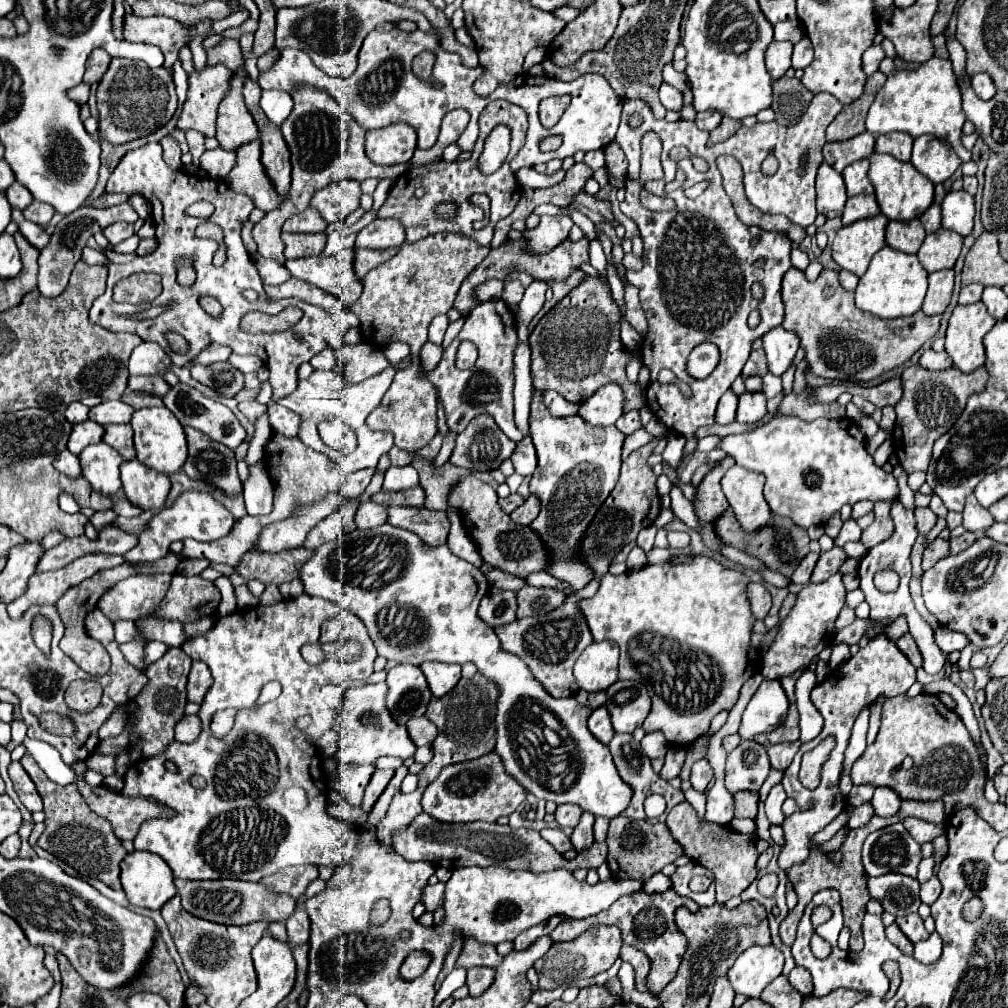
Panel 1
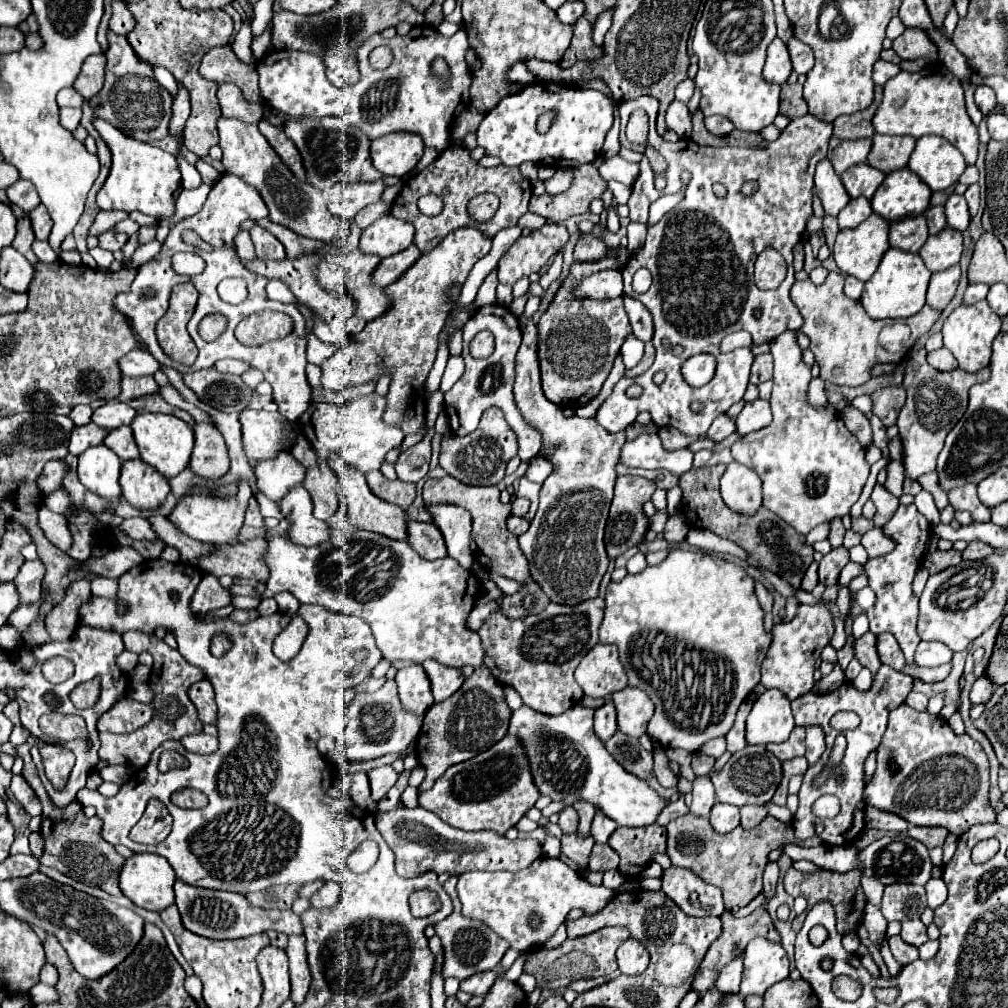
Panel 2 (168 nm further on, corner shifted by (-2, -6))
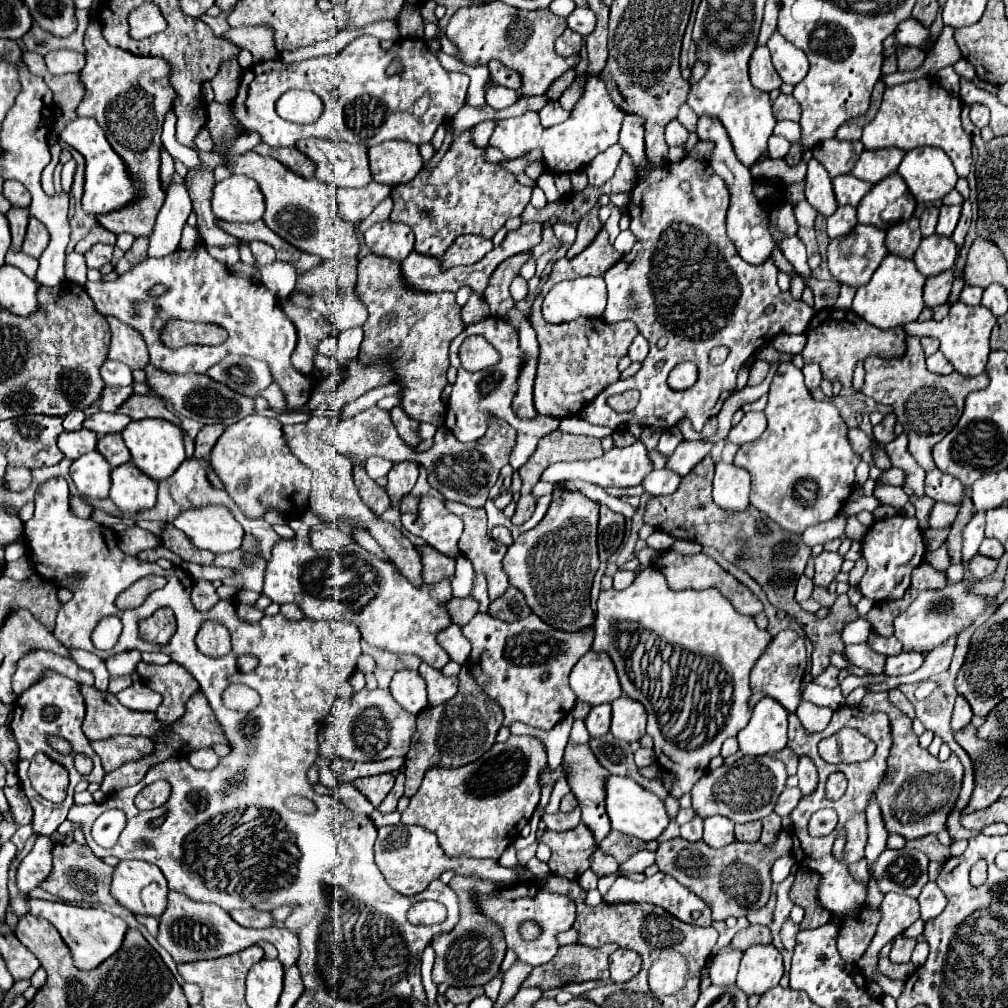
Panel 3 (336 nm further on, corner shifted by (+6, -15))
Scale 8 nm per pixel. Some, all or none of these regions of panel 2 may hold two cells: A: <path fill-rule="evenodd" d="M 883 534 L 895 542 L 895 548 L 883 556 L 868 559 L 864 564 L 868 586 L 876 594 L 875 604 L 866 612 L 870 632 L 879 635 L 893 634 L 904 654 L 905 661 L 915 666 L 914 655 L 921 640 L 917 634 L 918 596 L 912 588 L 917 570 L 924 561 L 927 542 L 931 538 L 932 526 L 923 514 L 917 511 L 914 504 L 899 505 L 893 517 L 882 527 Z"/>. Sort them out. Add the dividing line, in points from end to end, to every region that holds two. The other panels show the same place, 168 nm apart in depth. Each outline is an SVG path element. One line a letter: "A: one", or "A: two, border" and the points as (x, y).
A: one

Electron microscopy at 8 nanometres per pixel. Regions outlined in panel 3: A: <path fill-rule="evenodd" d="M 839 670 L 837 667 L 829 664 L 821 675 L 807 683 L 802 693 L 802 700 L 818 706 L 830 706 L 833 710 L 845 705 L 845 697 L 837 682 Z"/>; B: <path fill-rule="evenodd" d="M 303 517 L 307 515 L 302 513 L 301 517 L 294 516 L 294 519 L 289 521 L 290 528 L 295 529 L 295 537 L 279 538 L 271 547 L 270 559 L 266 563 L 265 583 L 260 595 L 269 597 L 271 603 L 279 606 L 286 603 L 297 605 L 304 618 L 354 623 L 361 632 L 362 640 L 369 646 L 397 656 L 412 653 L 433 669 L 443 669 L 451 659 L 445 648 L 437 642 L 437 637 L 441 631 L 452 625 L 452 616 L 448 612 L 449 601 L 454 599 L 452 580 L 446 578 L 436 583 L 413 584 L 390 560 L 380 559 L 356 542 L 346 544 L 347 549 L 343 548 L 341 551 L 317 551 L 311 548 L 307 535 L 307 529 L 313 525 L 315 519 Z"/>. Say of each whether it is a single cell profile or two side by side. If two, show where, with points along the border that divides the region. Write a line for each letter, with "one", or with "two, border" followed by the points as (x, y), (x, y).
A: two, border (813, 680), (827, 687), (838, 685)
B: one

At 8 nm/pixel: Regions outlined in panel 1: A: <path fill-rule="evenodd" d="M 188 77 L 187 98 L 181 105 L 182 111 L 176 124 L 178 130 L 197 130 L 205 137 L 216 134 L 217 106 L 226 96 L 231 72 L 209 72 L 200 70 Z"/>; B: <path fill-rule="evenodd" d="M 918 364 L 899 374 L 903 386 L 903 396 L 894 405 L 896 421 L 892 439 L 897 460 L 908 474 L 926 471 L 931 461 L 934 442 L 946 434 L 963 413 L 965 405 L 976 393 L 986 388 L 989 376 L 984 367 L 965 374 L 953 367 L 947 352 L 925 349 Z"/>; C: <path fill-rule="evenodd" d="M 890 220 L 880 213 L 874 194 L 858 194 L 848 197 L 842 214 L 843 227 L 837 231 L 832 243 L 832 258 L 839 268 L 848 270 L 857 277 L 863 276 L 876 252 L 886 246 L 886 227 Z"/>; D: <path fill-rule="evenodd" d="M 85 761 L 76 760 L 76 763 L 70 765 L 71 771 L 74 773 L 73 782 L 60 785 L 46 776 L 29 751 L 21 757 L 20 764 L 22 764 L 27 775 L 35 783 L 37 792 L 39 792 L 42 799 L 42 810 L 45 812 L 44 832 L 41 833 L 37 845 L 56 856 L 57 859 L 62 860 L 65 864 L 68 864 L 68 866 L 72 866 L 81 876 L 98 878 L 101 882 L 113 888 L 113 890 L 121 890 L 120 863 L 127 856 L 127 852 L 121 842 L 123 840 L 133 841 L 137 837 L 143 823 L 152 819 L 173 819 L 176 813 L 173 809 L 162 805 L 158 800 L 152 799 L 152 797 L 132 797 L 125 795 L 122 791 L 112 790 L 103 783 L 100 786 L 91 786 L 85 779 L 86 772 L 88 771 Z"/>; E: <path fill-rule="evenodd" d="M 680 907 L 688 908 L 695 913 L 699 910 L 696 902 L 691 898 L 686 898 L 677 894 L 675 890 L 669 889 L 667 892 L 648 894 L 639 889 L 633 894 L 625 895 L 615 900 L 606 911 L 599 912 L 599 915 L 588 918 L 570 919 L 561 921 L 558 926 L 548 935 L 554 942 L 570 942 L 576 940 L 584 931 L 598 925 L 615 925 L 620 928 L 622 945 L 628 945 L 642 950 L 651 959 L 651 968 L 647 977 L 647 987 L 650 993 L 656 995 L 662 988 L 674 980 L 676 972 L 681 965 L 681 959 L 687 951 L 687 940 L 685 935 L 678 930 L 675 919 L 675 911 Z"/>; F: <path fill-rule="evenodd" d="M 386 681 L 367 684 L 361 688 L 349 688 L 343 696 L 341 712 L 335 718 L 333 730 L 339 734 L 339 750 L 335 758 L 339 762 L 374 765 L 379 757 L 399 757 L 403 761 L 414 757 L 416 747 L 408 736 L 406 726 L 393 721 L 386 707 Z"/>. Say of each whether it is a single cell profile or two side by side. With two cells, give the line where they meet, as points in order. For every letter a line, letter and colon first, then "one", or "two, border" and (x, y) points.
A: one
B: two, border (919, 365), (931, 370), (952, 367)
C: two, border (880, 213), (861, 219), (843, 225)
D: two, border (73, 781), (82, 800), (92, 811), (110, 824), (112, 831), (121, 841)
E: one
F: one

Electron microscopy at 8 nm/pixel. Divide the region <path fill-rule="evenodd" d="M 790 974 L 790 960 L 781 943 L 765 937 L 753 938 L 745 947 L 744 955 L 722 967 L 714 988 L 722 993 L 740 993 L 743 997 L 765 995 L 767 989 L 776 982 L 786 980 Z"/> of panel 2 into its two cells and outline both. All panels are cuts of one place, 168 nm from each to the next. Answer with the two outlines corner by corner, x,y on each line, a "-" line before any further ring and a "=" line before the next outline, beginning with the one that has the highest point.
765,937
753,938
744,950
744,969
740,982
743,997
765,995
776,982
790,974
790,960
781,943
=
744,957
735,958
722,967
714,988
722,993
740,993
740,982
744,969

